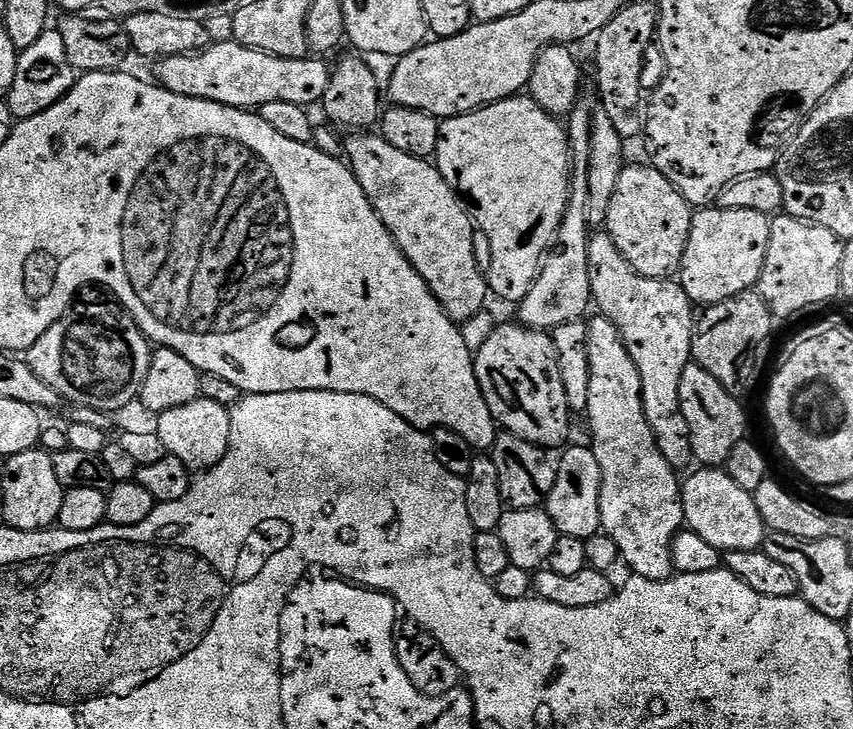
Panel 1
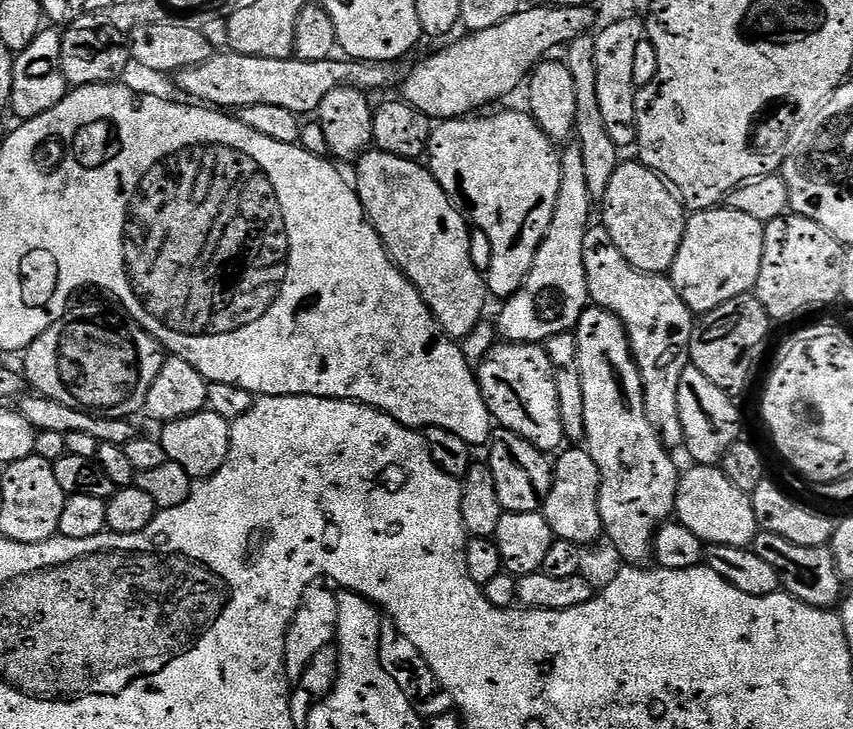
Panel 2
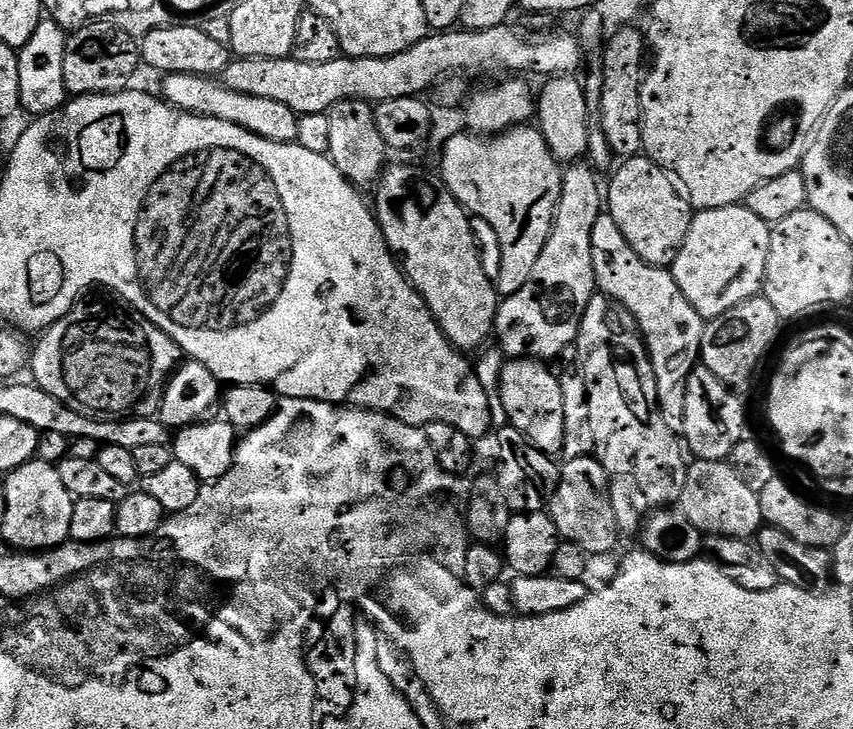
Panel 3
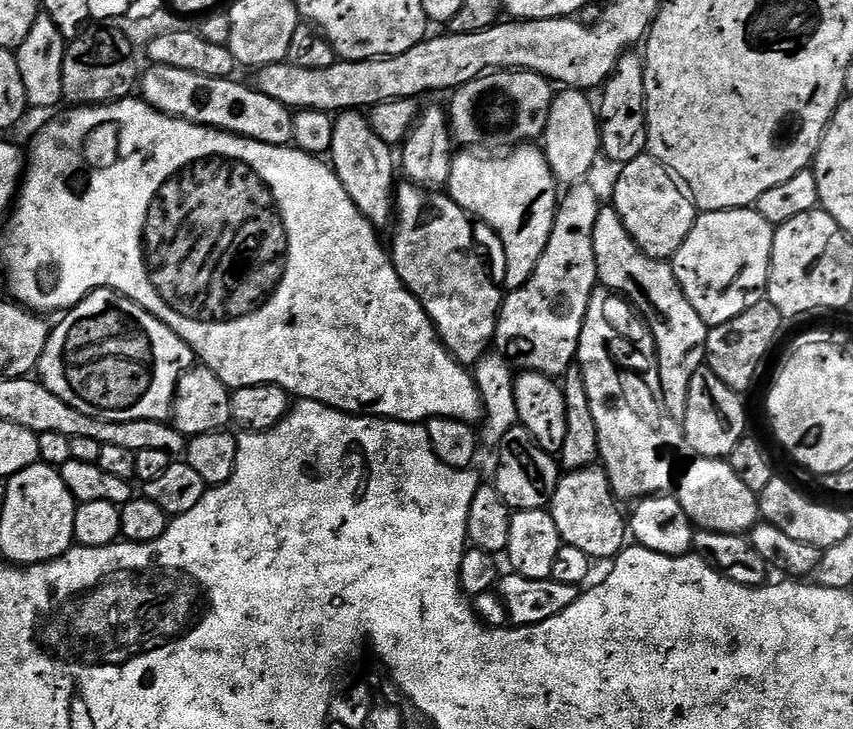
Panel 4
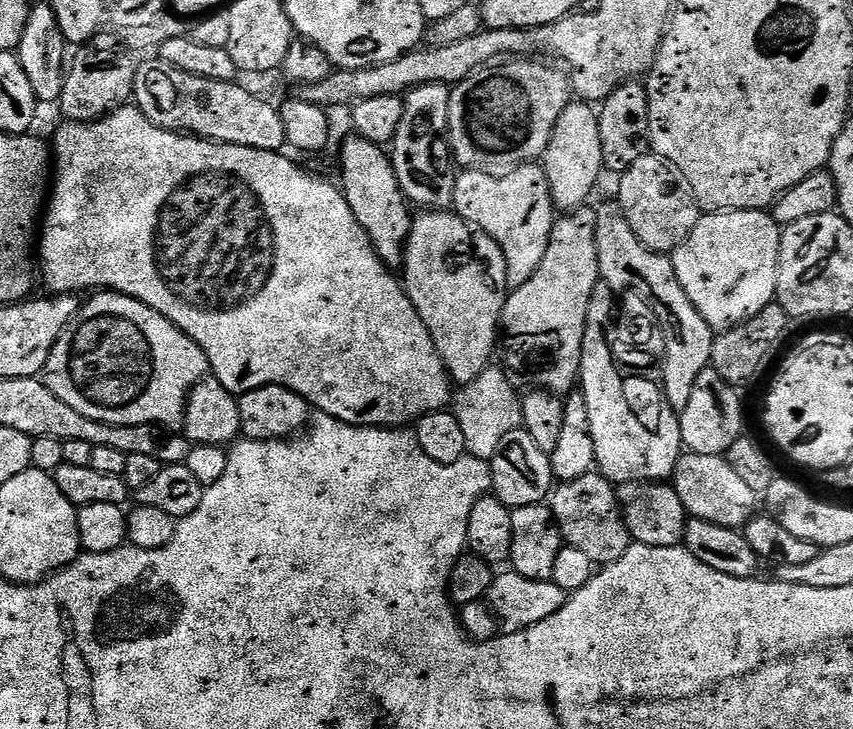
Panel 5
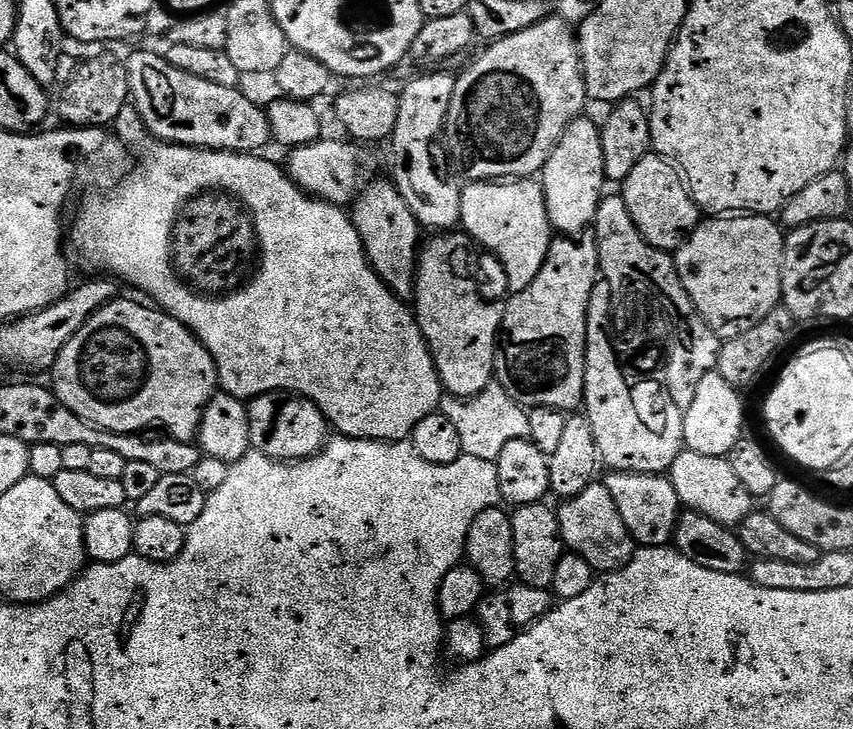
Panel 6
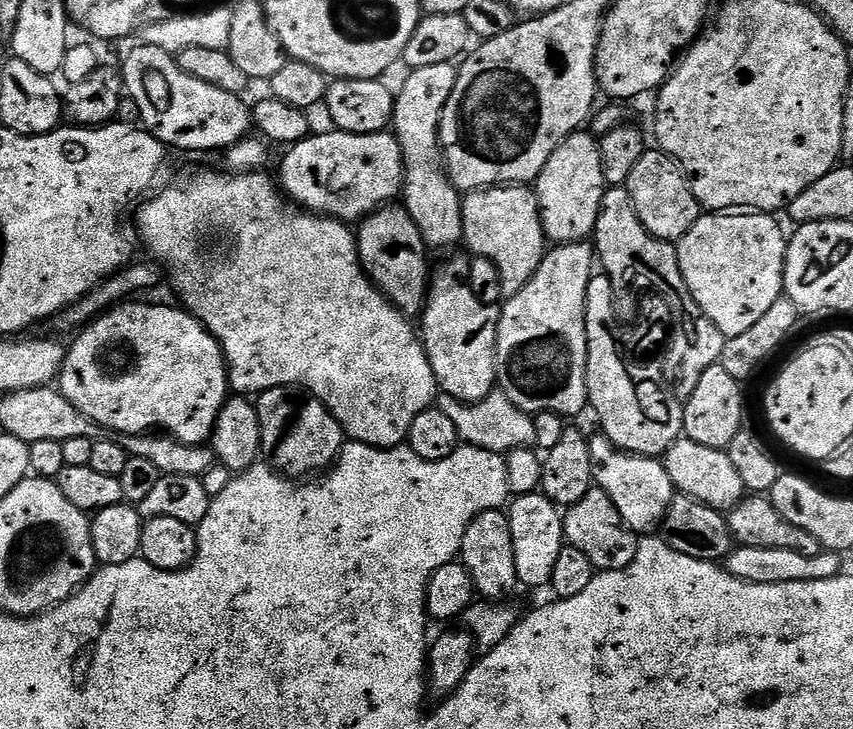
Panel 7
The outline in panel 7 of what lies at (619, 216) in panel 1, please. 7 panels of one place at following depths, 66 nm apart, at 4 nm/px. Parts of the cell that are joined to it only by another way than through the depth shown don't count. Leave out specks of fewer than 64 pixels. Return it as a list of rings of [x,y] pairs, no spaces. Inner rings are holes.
[[[646,150],[642,158],[638,158],[638,166],[634,166],[626,187],[642,226],[659,240],[678,242],[702,215],[698,198],[694,198],[683,168],[665,152]]]

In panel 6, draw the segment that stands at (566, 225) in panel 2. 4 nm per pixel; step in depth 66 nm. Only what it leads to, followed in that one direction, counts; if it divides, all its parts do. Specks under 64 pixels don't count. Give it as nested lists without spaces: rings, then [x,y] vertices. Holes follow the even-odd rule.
[[[585,230],[573,236],[564,234],[553,239],[546,262],[542,270],[538,270],[538,278],[534,278],[534,282],[530,282],[526,290],[515,293],[507,301],[502,331],[499,333],[494,380],[521,404],[555,408],[557,412],[565,414],[583,405],[588,303],[596,281],[601,279],[601,276],[595,231]]]

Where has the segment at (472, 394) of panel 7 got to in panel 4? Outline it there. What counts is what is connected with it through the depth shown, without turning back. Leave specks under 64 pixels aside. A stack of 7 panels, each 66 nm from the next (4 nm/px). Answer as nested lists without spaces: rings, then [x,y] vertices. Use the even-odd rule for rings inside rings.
[[[411,182],[395,189],[392,264],[432,319],[447,351],[465,366],[475,365],[487,352],[504,297],[475,254],[473,225],[468,213],[443,191],[429,191]]]

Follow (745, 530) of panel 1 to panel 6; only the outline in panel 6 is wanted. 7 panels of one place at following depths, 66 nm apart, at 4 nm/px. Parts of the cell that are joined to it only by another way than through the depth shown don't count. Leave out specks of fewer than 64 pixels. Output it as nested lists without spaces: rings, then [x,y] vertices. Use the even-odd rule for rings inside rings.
[[[681,451],[670,469],[670,479],[685,509],[706,514],[706,518],[714,518],[719,524],[739,526],[754,511],[754,497],[738,482],[738,474],[723,456]]]

